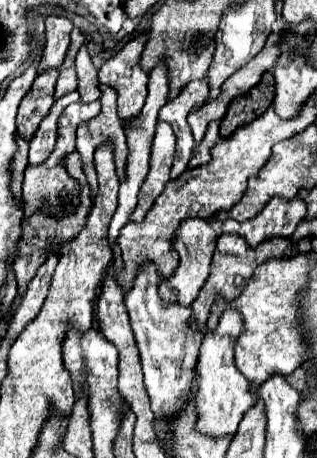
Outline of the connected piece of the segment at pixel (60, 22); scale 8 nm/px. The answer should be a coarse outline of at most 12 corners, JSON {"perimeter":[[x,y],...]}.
{"perimeter":[[46,17],[38,73],[58,69],[70,45],[72,21]]}

